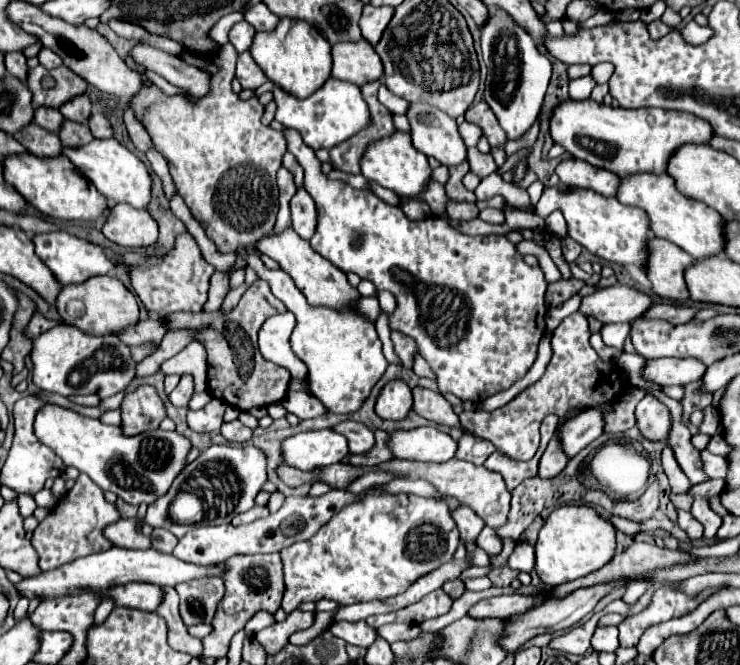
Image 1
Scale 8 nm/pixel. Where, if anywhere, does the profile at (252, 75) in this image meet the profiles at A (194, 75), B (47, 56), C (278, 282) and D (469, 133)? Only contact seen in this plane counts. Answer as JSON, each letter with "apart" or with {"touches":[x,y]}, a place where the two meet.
{"A":"apart","B":"apart","C":"apart","D":"apart"}

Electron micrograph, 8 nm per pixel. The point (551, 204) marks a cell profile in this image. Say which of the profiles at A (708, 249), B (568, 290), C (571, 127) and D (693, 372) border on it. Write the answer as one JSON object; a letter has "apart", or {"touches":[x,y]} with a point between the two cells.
{"A":{"touches":[638,208]},"B":"apart","C":"apart","D":"apart"}

